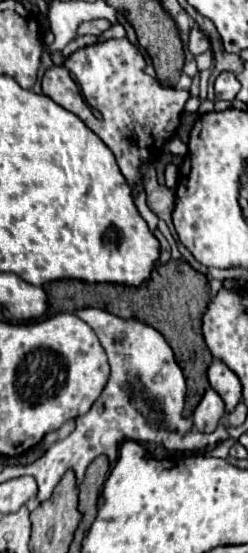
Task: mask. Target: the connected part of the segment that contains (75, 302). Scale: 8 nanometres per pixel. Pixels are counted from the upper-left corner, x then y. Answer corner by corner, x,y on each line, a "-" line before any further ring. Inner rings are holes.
169,261
167,265
155,267
151,273
153,279
145,281
143,287
125,287
125,285
111,285
111,283
85,283
85,281
51,281
43,289
49,303
49,313
73,313
77,309
85,307
99,307
103,311
111,311
113,315
121,319
139,319
151,327
155,327
169,343
169,347
175,353
175,361
179,363
185,381
187,381
187,409
183,411
185,417
191,417
195,407
199,405
203,393
207,391
207,367
211,365
213,357
209,347
205,345
203,333
201,333
201,319
207,311
209,303
209,283
207,277
197,273
191,265
185,261
-
175,267
181,267
181,273
175,271

